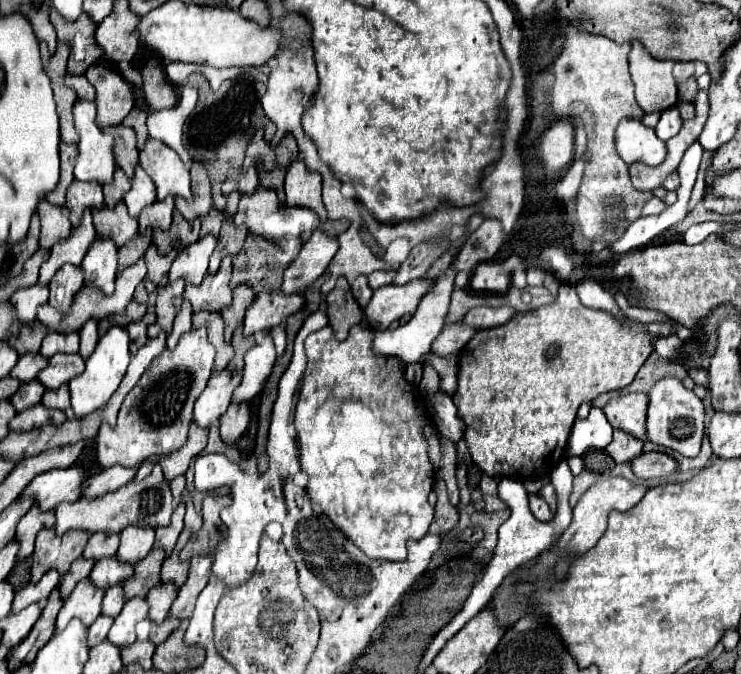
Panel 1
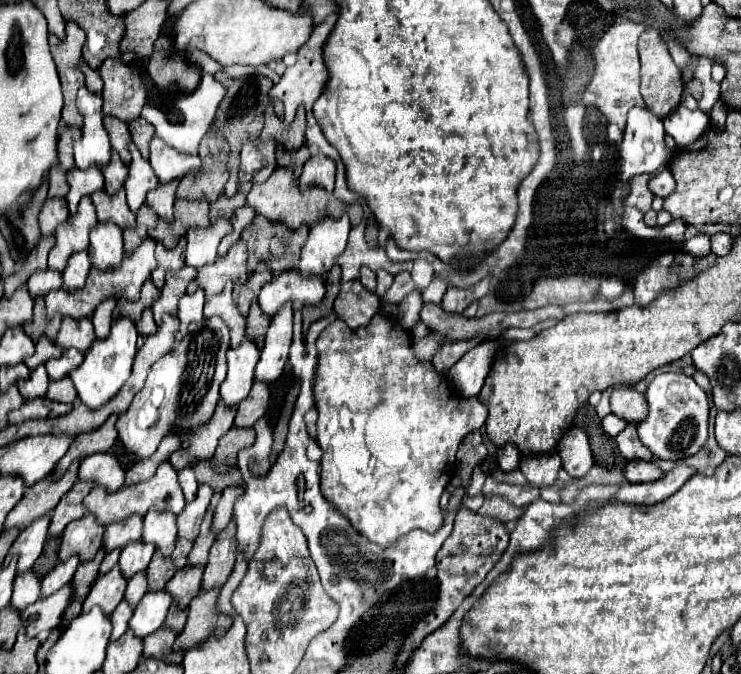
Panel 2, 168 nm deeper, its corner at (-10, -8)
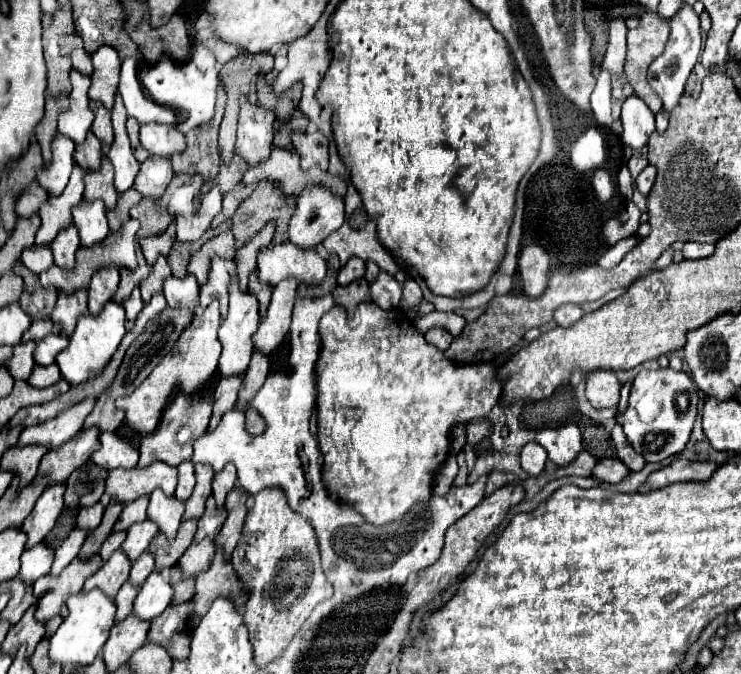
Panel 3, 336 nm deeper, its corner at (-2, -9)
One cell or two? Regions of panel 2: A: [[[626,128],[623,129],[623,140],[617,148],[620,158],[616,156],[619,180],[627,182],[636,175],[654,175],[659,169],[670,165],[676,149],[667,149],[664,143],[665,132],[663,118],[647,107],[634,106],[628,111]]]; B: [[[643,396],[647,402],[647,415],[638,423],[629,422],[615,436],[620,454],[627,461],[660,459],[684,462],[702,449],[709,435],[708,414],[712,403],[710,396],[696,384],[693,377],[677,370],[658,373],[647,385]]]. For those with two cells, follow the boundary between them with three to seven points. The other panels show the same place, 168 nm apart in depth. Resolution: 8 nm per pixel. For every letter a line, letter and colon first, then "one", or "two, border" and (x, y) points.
A: one
B: two, border (637, 423), (637, 436), (654, 458)

